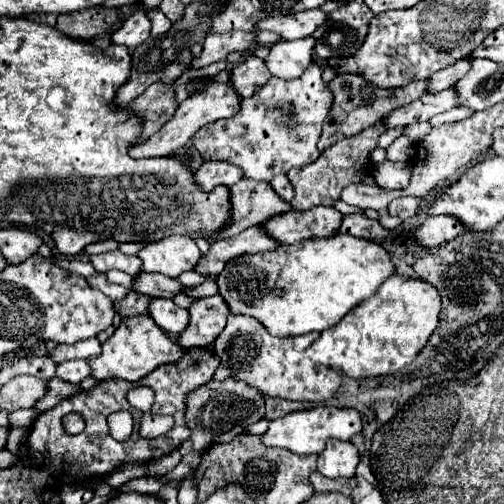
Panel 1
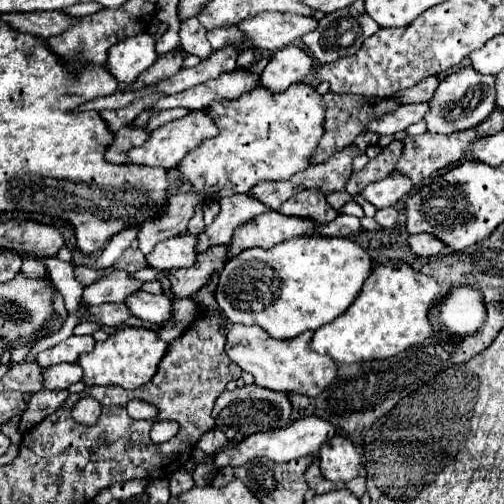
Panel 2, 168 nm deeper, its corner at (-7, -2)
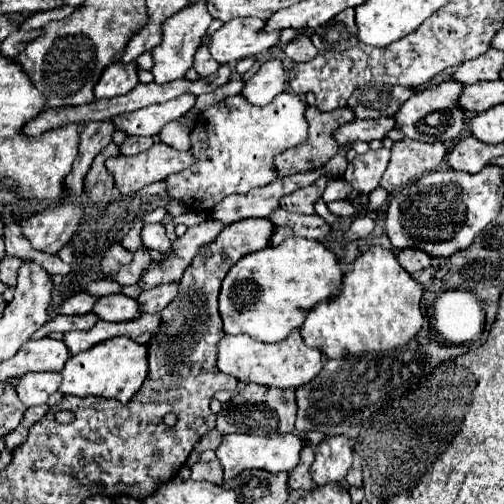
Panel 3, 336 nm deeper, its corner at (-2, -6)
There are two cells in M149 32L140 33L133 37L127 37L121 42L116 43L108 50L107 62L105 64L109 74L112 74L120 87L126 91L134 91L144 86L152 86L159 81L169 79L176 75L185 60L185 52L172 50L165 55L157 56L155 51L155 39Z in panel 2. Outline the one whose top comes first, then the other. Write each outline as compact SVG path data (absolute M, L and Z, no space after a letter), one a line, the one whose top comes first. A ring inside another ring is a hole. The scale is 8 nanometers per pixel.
M149 32L127 37L108 50L105 64L120 87L134 84L156 62L155 39Z
M172 50L165 55L157 56L156 62L148 68L142 75L138 77L138 80L130 86L125 86L126 91L134 91L137 88L144 88L144 86L152 86L159 81L169 79L176 75L185 60L185 52Z

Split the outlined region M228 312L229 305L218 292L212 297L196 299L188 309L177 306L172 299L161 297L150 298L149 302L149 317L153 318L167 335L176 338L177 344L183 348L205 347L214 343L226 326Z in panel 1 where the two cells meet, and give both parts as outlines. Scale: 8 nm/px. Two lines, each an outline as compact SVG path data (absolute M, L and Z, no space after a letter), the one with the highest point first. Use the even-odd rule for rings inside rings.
M218 292L212 297L196 299L188 310L189 326L176 338L177 344L183 348L205 347L214 343L226 326L230 312L229 305Z
M150 298L149 317L165 331L167 335L177 336L187 329L190 322L188 309L177 306L172 299Z

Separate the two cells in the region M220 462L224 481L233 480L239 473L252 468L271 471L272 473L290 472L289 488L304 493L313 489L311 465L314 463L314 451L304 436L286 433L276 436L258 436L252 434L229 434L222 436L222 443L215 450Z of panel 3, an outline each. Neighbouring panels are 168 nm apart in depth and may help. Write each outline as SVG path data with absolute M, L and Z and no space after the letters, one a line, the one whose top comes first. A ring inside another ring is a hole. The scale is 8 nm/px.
M286 433L276 436L258 436L252 434L229 434L222 436L222 443L215 450L216 458L220 462L224 481L233 480L239 473L252 468L271 471L272 473L290 472L297 467L300 453L308 442L304 436L296 433Z
M308 445L301 450L297 467L290 471L289 488L304 493L313 489L314 481L310 472L312 463L314 463L314 451L312 451L312 445Z

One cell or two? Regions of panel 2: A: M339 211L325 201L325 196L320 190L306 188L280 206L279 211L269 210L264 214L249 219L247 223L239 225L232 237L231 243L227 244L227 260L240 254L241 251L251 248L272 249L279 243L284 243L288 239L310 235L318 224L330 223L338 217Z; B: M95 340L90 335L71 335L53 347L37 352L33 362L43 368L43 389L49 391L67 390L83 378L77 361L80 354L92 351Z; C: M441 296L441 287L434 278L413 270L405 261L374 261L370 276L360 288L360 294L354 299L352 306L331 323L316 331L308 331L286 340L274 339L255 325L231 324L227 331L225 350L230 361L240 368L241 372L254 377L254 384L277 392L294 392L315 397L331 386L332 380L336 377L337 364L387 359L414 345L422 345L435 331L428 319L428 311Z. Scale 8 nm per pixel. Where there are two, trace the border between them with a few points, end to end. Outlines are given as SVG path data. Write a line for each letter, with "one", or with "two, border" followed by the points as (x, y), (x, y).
A: two, border (278, 211), (288, 215), (302, 216), (318, 223)
B: two, border (76, 363), (59, 362), (43, 368)
C: two, border (313, 332), (309, 345), (317, 353), (326, 354), (336, 364)

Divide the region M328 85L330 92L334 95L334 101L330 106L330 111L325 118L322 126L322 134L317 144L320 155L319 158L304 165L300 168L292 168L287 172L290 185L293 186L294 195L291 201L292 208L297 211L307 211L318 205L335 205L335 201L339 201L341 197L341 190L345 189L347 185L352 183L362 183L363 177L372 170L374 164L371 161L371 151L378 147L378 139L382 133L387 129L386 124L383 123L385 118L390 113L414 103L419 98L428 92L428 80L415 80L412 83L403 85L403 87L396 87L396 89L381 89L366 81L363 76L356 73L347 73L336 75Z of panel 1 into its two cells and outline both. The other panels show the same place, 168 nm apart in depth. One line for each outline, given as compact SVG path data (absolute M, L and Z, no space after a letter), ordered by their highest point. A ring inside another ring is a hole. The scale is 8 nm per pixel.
M347 73L336 75L328 85L330 92L334 95L334 101L330 106L330 111L325 118L322 126L322 134L317 144L320 153L325 149L335 145L341 139L352 137L368 127L376 125L378 122L383 123L390 113L414 103L428 92L428 80L415 80L412 83L396 87L396 89L381 89L366 81L363 76L356 73Z
M378 122L376 125L363 129L363 131L341 139L320 153L319 158L300 168L292 168L287 172L290 185L293 186L294 195L291 201L292 208L297 211L307 211L318 205L335 205L339 201L341 190L352 183L362 183L363 177L372 170L371 151L378 147L378 139L386 130L386 124Z

